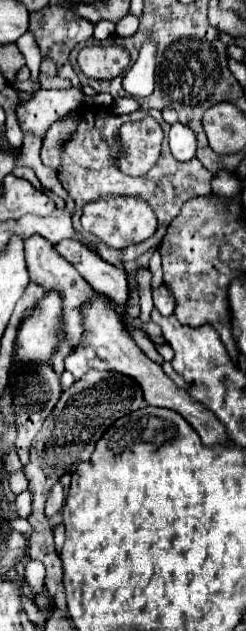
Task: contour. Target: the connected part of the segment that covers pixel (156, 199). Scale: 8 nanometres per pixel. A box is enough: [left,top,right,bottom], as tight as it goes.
[59,109,213,265]

